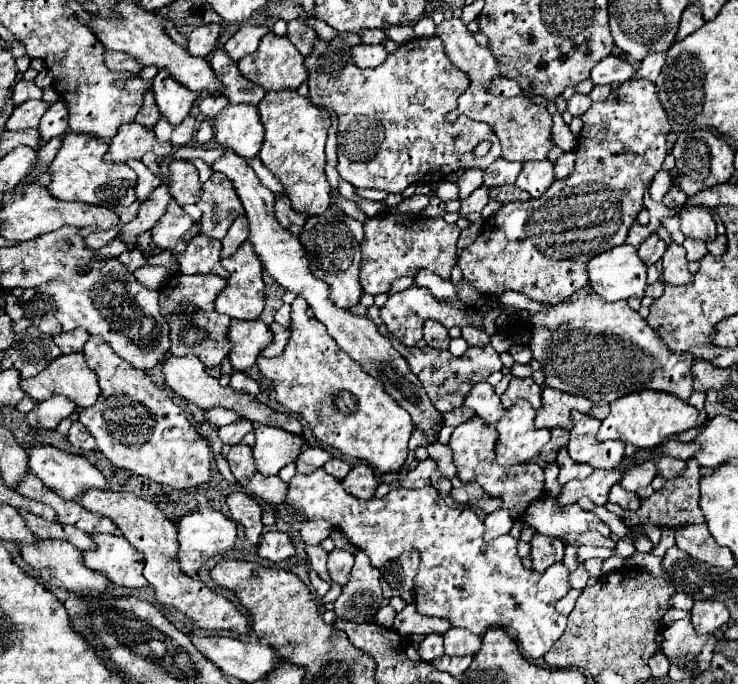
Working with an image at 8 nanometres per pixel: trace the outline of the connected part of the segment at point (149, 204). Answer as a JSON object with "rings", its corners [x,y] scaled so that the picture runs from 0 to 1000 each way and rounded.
{"rings":[[[220,268],[217,273],[211,273],[211,276],[206,279],[206,285],[192,297],[187,317],[184,317],[182,323],[176,323],[173,329],[165,332],[163,341],[165,341],[165,349],[168,349],[171,355],[184,355],[184,344],[190,344],[192,338],[206,335],[209,326],[222,314],[225,300],[228,300],[228,294],[233,291],[228,273],[230,273],[228,268]]]}

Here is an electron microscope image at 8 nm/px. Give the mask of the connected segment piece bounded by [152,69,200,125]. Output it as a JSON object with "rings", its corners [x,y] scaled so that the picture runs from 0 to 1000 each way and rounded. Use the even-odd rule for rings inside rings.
{"rings":[[[220,101],[206,115],[206,121],[209,121],[209,142],[217,159],[217,168],[225,171],[233,183],[244,183],[247,174],[257,165],[271,136],[257,133],[255,127],[247,127],[247,121],[236,118],[233,110]]]}

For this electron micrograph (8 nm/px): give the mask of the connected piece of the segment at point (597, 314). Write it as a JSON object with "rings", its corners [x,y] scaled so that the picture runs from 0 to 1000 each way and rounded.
{"rings":[[[791,420],[764,443],[740,446],[734,458],[718,458],[713,478],[721,490],[718,510],[724,525],[734,531],[740,545],[737,566],[789,577],[802,589],[829,589],[870,569],[902,572],[927,586],[940,575],[940,519],[908,513],[848,440],[824,443],[799,420]]]}

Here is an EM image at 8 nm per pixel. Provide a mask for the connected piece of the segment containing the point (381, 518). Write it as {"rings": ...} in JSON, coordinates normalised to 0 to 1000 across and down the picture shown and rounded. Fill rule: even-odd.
{"rings":[[[428,686],[423,694],[398,694],[388,727],[388,741],[401,753],[436,756],[450,765],[501,814],[507,829],[518,829],[520,820],[534,817],[547,806],[564,803],[569,808],[569,832],[561,846],[561,882],[572,899],[607,905],[612,917],[631,917],[645,928],[656,928],[667,917],[680,917],[694,925],[694,931],[705,940],[710,961],[718,966],[737,961],[767,920],[767,899],[753,893],[753,879],[772,864],[772,835],[762,823],[751,823],[740,838],[710,832],[699,806],[699,791],[691,782],[656,791],[656,765],[650,756],[629,738],[607,741],[596,721],[583,709],[575,715],[539,712],[518,730],[507,727],[501,732],[488,732],[477,724],[469,724],[461,700],[453,700],[439,686]]]}

